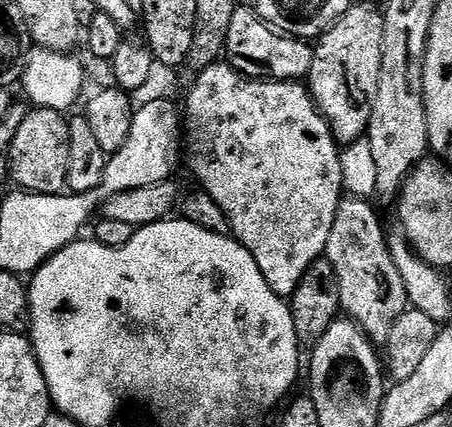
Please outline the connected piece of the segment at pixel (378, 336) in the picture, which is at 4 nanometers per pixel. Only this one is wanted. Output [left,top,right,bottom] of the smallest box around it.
[324,199,410,346]

